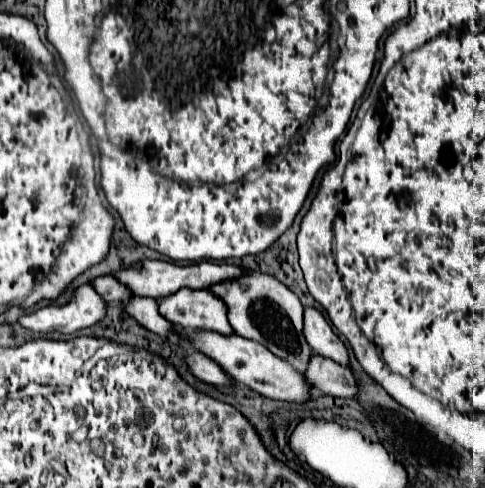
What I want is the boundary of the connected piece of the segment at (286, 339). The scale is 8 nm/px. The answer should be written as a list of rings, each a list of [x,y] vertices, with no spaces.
[[[244,270],[240,278],[232,280],[232,284],[230,280],[224,280],[224,282],[212,284],[208,290],[214,292],[226,304],[228,322],[234,328],[234,334],[260,342],[272,354],[294,364],[296,370],[300,372],[306,370],[312,350],[302,336],[304,306],[300,304],[298,296],[288,286],[284,286],[276,276],[262,274],[256,270]]]

